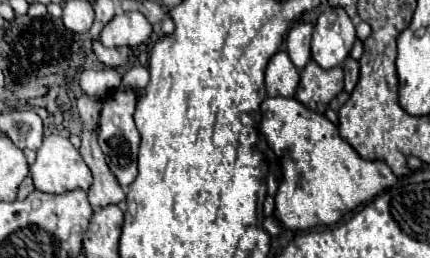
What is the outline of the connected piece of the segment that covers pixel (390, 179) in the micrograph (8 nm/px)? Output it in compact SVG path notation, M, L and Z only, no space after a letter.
M267 97L261 103L261 113L263 119L259 131L263 133L267 145L275 151L275 155L281 157L281 167L283 167L283 181L275 195L275 213L273 213L275 221L281 225L283 231L305 231L319 225L337 223L345 213L375 199L379 193L397 183L397 177L387 167L387 163L361 159L357 151L353 151L353 147L345 139L341 139L337 125L333 125L327 117L309 111L305 105L297 103L295 97Z

